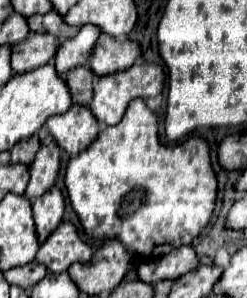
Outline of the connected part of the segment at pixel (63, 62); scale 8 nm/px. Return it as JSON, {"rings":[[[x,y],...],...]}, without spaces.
{"rings":[[[81,28],[75,38],[67,40],[67,44],[61,44],[55,54],[57,74],[65,76],[71,68],[87,66],[91,48],[95,46],[97,38],[99,38],[99,32],[95,32],[95,28]]]}

